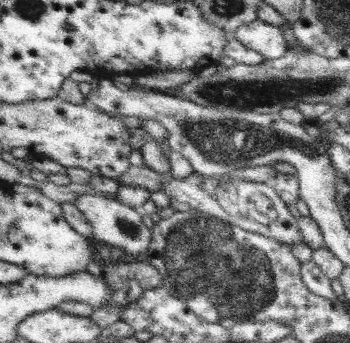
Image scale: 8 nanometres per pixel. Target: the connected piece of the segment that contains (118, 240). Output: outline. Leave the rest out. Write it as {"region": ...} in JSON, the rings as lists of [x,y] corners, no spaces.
{"region":[[[88,193],[80,196],[78,201],[76,201],[76,206],[82,209],[82,212],[94,225],[94,236],[91,237],[94,244],[104,241],[108,245],[124,248],[130,254],[140,256],[141,259],[146,258],[146,254],[148,250],[151,250],[154,242],[154,230],[146,226],[141,211],[124,204],[124,202],[114,198],[114,196],[106,196],[100,193]]]}

